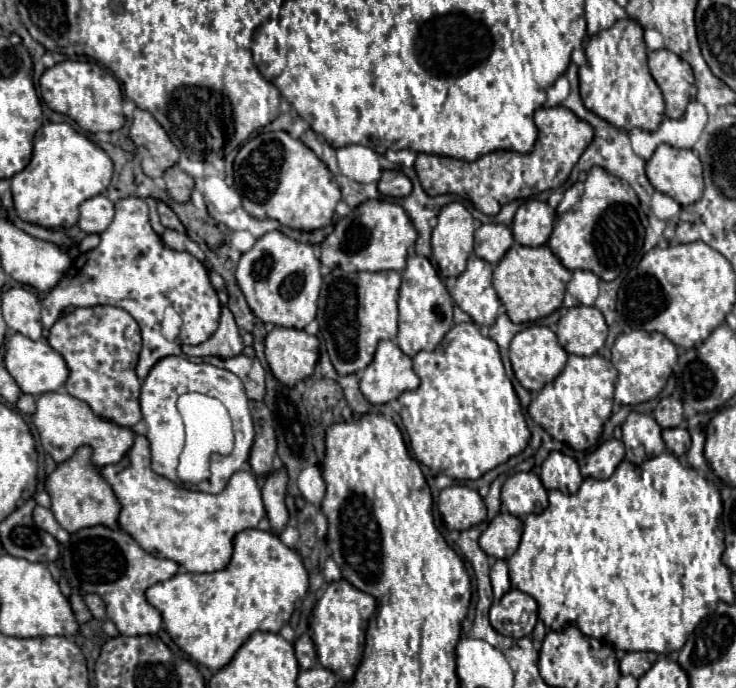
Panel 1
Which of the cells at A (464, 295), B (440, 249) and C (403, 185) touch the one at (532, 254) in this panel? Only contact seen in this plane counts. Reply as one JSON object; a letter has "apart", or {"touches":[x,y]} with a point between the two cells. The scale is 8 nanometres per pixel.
{"A":{"touches":[495,290]},"B":"apart","C":"apart"}

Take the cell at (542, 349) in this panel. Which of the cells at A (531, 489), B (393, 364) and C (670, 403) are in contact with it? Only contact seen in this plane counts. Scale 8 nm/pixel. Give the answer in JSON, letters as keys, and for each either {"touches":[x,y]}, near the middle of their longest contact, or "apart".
{"A":"apart","B":"apart","C":"apart"}

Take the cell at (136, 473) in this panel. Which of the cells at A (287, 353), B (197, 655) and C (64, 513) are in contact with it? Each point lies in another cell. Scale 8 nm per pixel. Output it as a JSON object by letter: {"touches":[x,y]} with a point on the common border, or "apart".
{"A":"apart","B":{"touches":[230,555]},"C":{"touches":[114,496]}}

